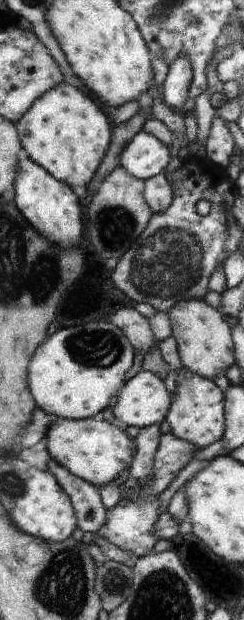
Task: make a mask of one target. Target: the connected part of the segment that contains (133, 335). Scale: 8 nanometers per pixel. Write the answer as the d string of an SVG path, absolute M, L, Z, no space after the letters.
M123 308L113 312L111 323L120 328L131 342L136 353L147 354L156 343L151 324L136 309Z

